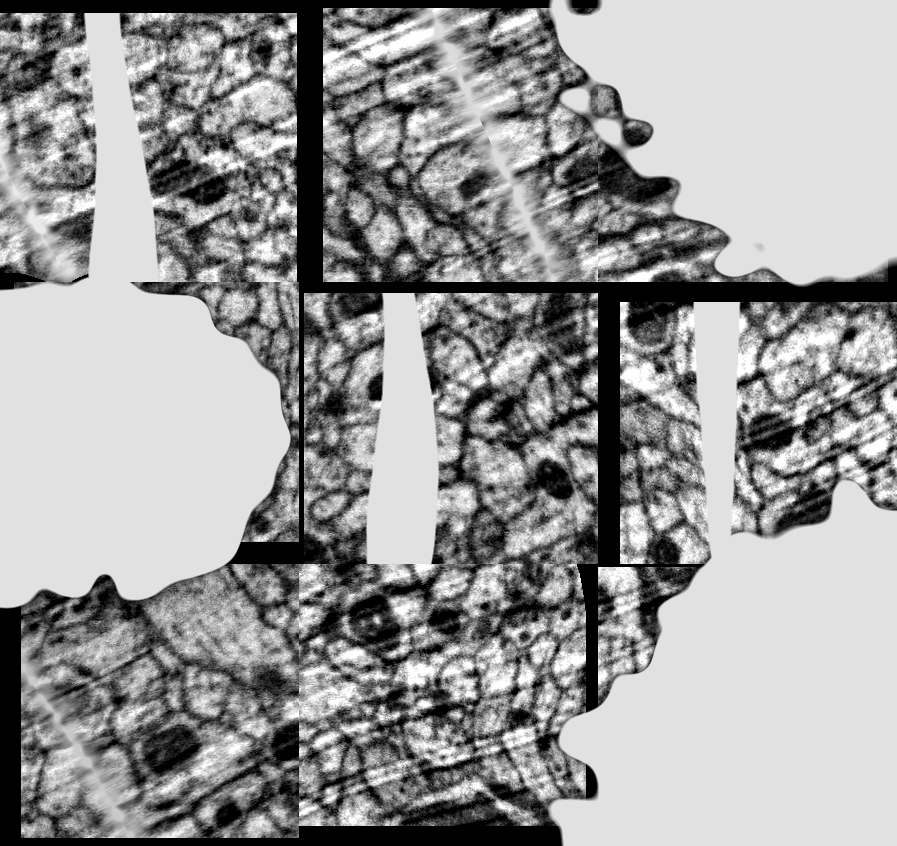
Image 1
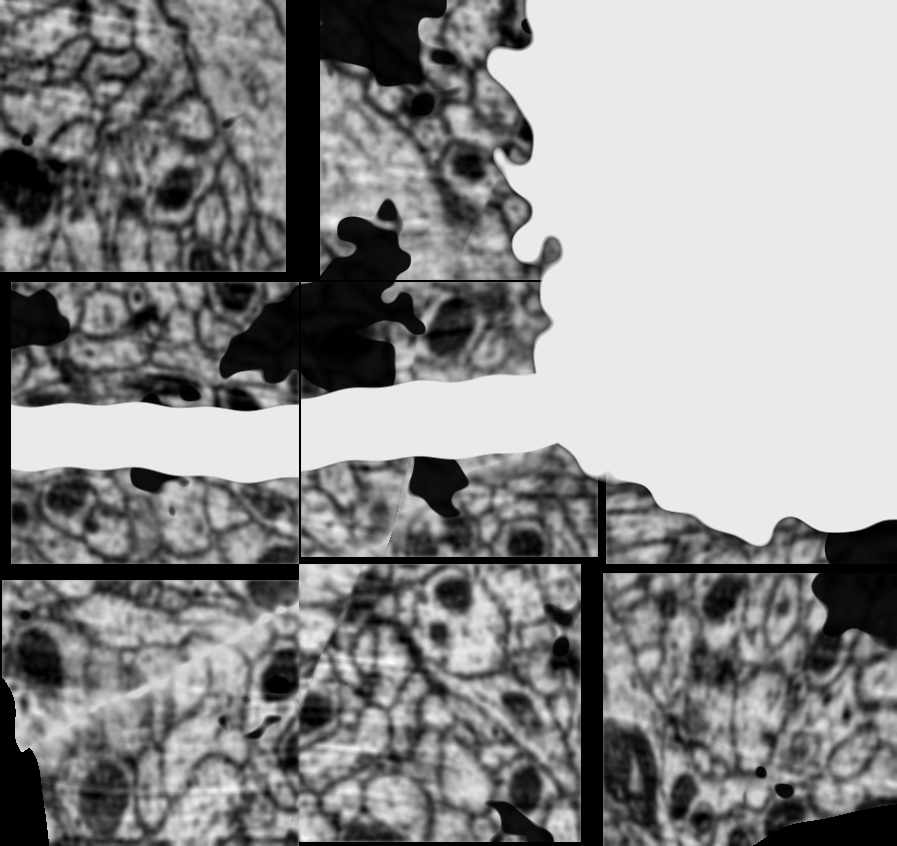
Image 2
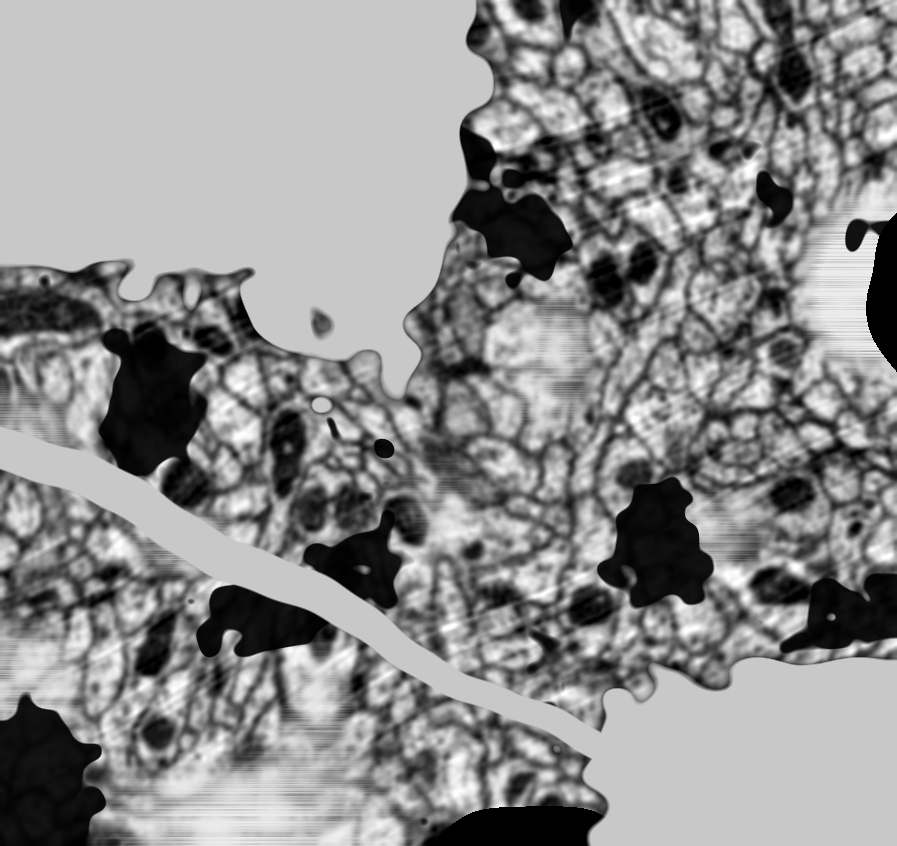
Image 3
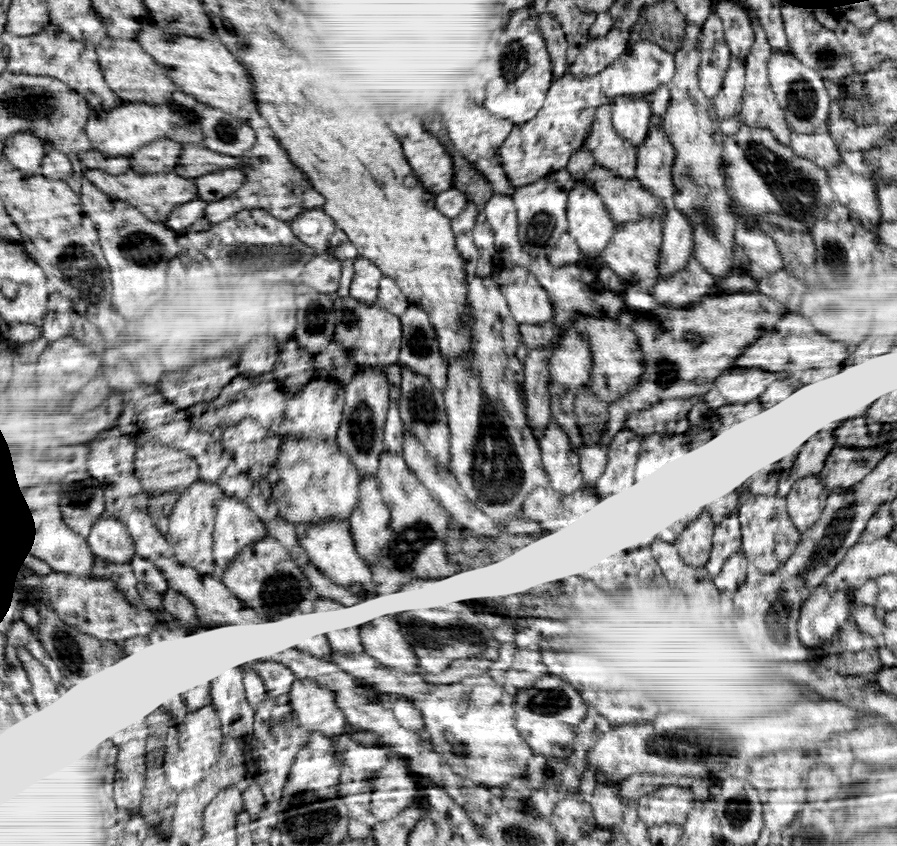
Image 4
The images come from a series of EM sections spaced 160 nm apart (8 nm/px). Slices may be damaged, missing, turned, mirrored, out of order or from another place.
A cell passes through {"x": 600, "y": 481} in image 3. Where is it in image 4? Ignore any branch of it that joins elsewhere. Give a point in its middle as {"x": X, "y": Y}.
{"x": 764, "y": 619}

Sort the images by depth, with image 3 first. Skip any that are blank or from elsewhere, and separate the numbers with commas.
3, 2, 4, 1

